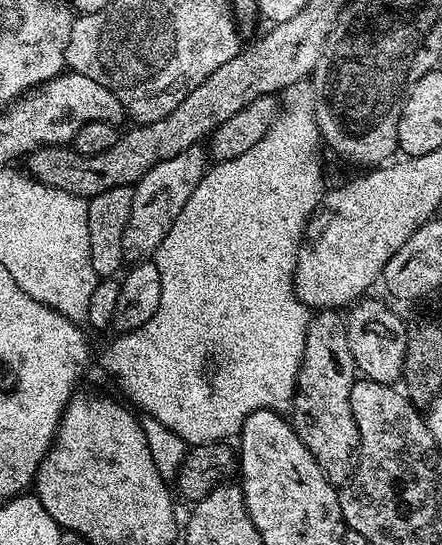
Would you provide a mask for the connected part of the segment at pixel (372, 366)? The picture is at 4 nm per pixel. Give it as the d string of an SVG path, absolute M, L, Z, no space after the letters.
M359 299L349 305L348 311L345 313L348 350L352 350L355 369L365 379L394 386L404 376L408 324L407 321L402 321L384 301L369 300Z

